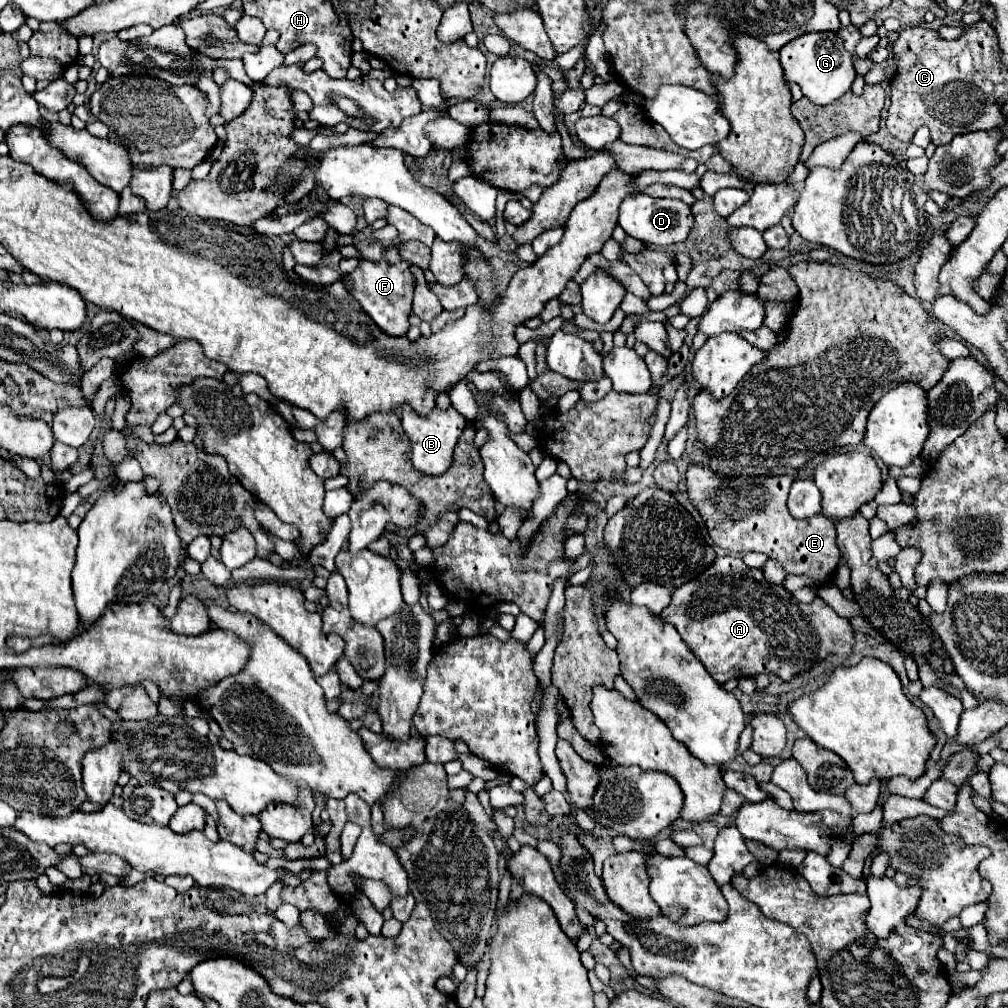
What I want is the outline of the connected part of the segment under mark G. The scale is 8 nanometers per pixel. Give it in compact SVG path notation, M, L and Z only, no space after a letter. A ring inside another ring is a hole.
M835 31L805 33L779 51L779 61L785 71L787 83L799 83L803 95L815 105L829 105L851 91L855 79L855 67L851 55L843 47L843 39Z

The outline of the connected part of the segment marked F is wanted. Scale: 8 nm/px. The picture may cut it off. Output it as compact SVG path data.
M389 247L385 257L379 263L361 259L359 267L347 275L353 281L351 295L361 303L365 313L379 325L387 335L405 335L409 329L409 305L413 301L415 281L409 271L409 263L403 261L395 247Z

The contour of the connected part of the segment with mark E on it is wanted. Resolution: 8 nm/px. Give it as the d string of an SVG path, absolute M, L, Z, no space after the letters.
M699 465L687 469L687 489L689 499L699 509L707 523L711 539L735 553L765 553L783 565L787 573L807 575L819 583L829 583L833 579L835 567L840 560L836 545L836 528L833 521L823 515L809 519L795 519L787 509L787 493L793 479L781 477L717 477L713 471Z

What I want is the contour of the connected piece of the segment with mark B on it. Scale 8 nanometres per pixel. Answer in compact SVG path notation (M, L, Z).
M403 407L403 431L407 433L411 441L411 461L413 467L425 475L441 475L449 469L453 459L453 447L457 445L457 439L461 437L463 429L467 427L467 421L463 415L459 415L453 407L447 411L433 411L429 419L421 419L419 415L413 415L411 407Z

